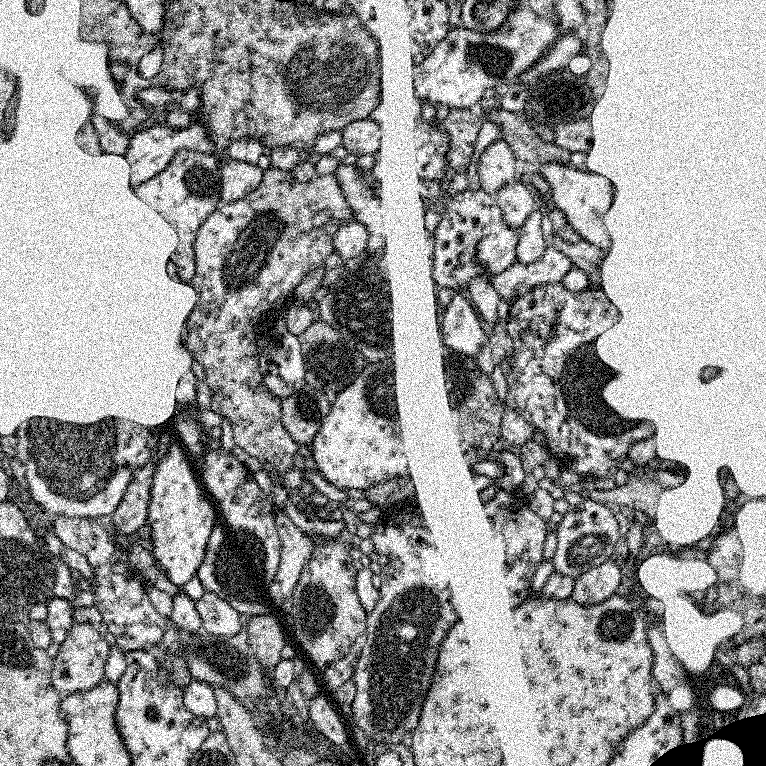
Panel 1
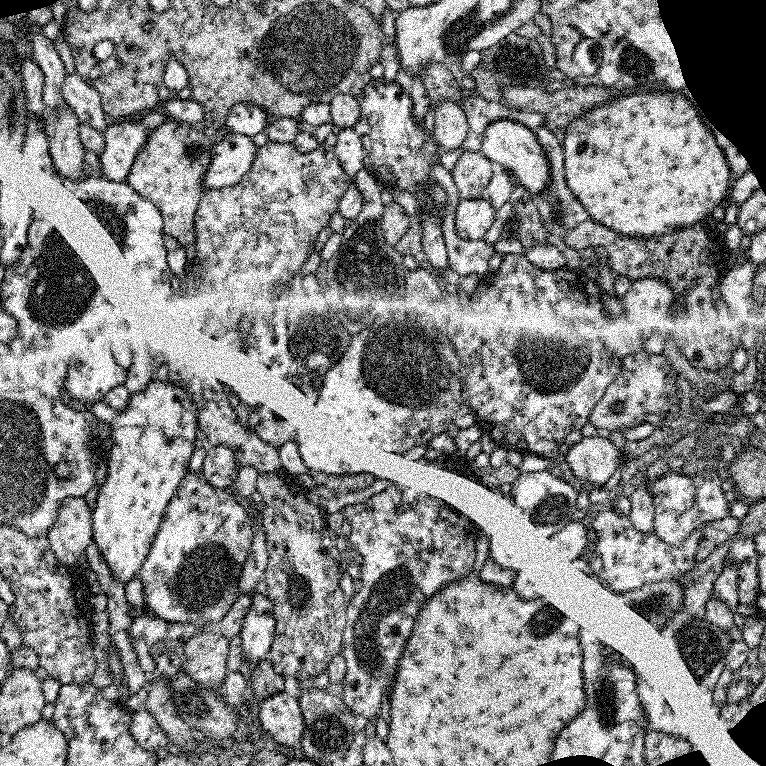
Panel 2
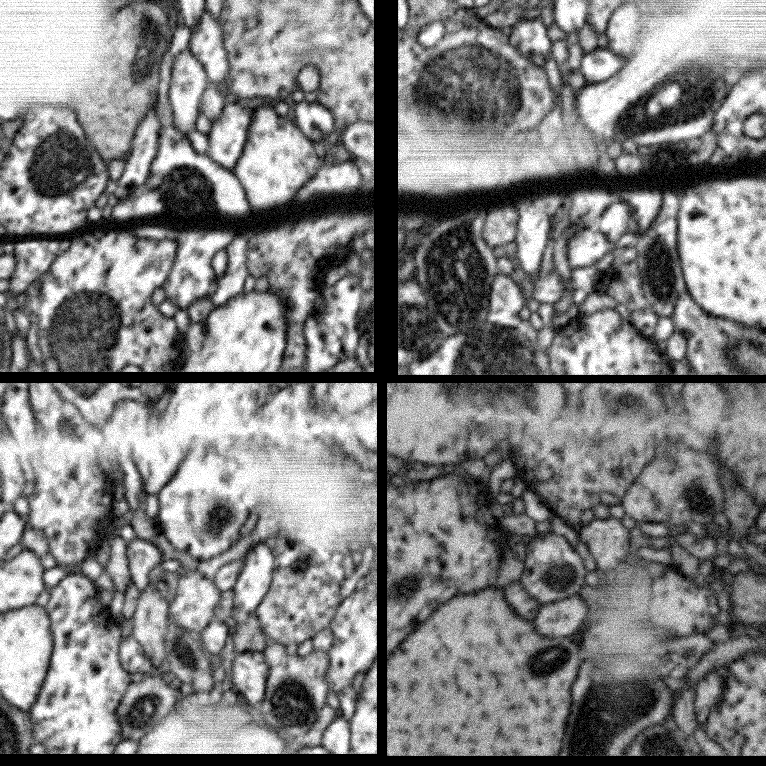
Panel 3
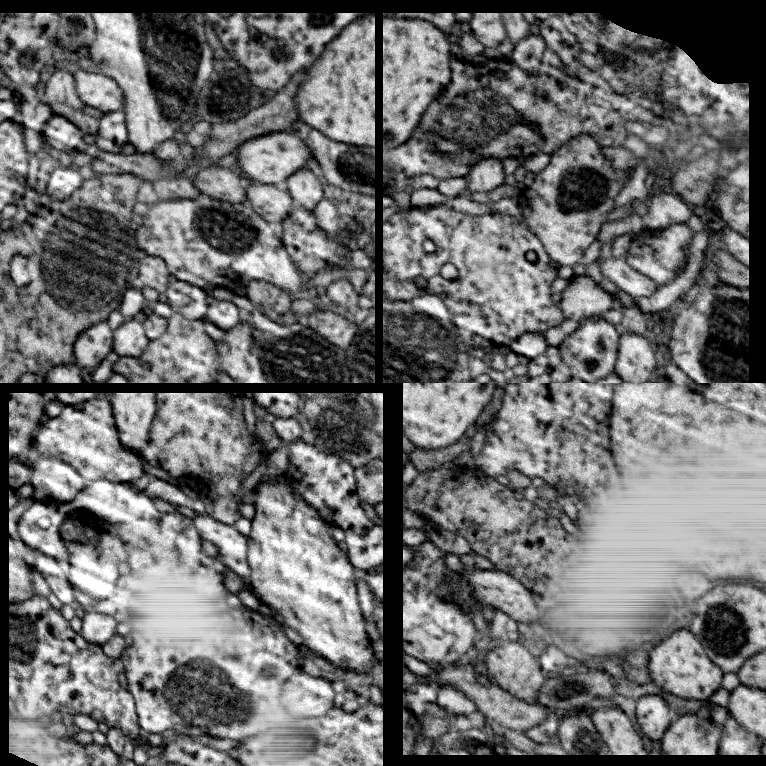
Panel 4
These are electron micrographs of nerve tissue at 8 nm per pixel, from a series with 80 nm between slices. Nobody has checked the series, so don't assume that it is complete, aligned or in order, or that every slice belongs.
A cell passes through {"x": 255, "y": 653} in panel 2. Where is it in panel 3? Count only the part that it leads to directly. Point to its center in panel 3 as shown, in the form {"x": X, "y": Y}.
{"x": 254, "y": 584}

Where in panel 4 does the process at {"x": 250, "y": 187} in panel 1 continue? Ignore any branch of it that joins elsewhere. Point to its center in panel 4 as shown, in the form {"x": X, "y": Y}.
{"x": 135, "y": 405}

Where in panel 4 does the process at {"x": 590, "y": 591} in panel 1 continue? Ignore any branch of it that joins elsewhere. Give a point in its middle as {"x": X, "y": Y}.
{"x": 635, "y": 364}

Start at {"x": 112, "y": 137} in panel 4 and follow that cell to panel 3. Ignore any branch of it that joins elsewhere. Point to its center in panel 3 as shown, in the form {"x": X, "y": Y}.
{"x": 602, "y": 64}

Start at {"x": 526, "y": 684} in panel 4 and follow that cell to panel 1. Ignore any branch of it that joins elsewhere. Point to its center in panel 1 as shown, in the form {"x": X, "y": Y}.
{"x": 266, "y": 634}

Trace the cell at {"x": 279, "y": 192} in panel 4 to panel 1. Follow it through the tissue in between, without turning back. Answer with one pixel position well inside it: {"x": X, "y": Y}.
{"x": 516, "y": 202}

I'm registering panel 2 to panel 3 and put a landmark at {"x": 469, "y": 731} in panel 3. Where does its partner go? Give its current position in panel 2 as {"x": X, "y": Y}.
{"x": 487, "y": 709}

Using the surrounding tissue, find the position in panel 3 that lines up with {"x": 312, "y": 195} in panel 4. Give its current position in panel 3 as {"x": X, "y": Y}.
{"x": 615, "y": 225}

